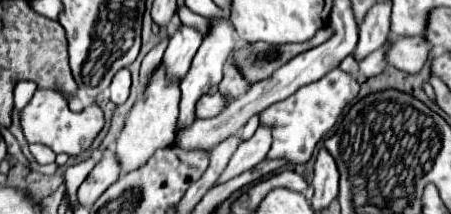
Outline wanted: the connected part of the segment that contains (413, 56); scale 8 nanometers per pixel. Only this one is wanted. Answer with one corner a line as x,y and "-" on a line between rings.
423,37
397,39
387,51
387,63
405,73
419,73
429,59
431,45

